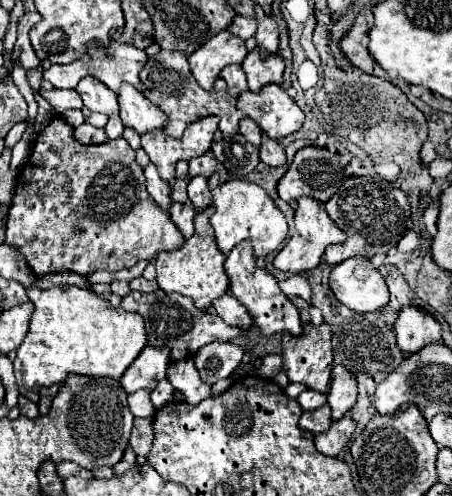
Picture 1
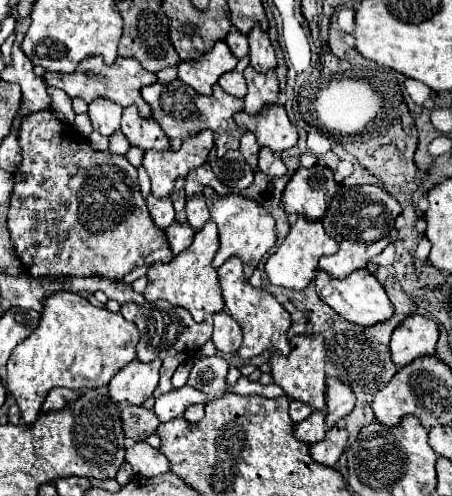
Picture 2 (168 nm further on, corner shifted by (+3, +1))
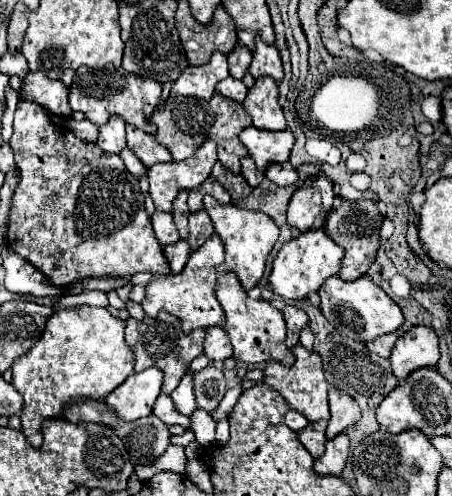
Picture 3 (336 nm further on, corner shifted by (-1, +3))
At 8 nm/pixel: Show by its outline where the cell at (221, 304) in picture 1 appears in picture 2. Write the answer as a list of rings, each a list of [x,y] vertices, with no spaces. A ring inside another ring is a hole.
[[[219,311],[217,315],[213,315],[213,327],[215,329],[211,341],[215,343],[217,351],[233,353],[241,347],[241,339],[243,339],[241,325],[235,319],[231,319],[227,311]]]

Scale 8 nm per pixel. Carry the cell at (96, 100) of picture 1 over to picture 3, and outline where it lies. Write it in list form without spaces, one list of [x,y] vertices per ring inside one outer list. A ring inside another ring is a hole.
[[[111,117],[109,123],[99,127],[99,139],[97,145],[105,151],[105,153],[113,153],[119,155],[125,147],[125,121],[121,121],[121,117]]]

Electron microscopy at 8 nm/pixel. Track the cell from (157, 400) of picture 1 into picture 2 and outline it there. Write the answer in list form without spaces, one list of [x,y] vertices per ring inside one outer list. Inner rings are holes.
[[[159,299],[153,303],[143,303],[143,305],[125,303],[125,305],[121,305],[121,315],[139,327],[141,339],[137,343],[137,359],[141,359],[141,361],[161,359],[163,361],[161,381],[159,381],[157,389],[153,391],[153,397],[165,395],[173,389],[173,385],[171,385],[173,371],[179,367],[179,363],[189,361],[199,351],[199,347],[211,339],[211,333],[213,333],[213,327],[209,323],[193,321],[189,311],[185,311],[183,307],[177,307],[177,305],[165,303],[165,299]]]

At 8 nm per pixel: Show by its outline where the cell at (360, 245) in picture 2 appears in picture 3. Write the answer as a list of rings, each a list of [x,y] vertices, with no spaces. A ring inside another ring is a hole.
[[[339,201],[333,205],[331,213],[325,221],[325,233],[345,249],[345,257],[341,263],[339,277],[345,281],[359,279],[367,273],[369,263],[375,259],[379,249],[379,225],[381,225],[381,213],[373,201]]]

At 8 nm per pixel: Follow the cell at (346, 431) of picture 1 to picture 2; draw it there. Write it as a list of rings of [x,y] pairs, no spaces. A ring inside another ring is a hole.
[[[335,425],[331,431],[327,431],[327,435],[321,443],[313,443],[309,447],[309,453],[317,463],[333,467],[339,461],[345,445],[347,445],[347,431],[343,427]]]

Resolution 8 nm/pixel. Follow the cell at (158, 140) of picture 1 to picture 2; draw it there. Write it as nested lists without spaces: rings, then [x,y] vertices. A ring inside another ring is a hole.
[[[201,131],[201,135],[191,135],[185,139],[179,151],[147,151],[143,157],[143,167],[151,177],[151,193],[155,197],[169,195],[173,191],[175,179],[185,177],[189,169],[203,165],[213,145],[213,133]]]

